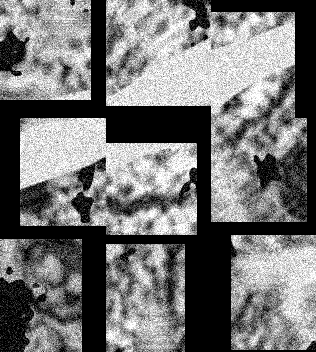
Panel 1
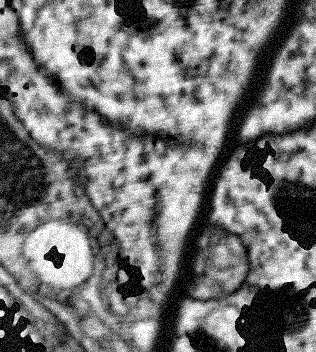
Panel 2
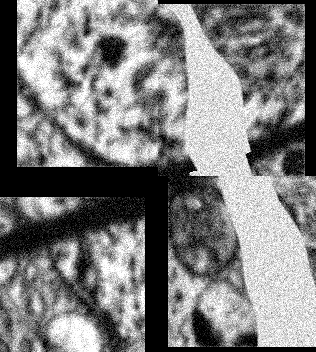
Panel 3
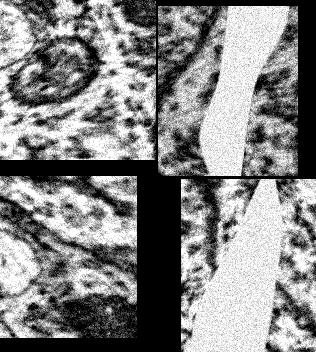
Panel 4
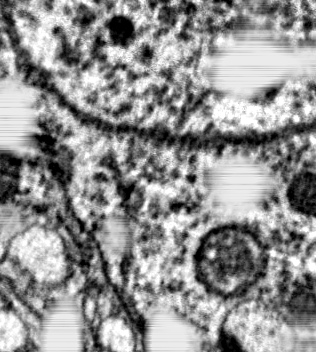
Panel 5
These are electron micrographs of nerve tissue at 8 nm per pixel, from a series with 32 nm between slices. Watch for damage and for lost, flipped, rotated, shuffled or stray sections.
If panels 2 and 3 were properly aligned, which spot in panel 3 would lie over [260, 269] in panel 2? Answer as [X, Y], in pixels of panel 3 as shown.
[309, 230]

